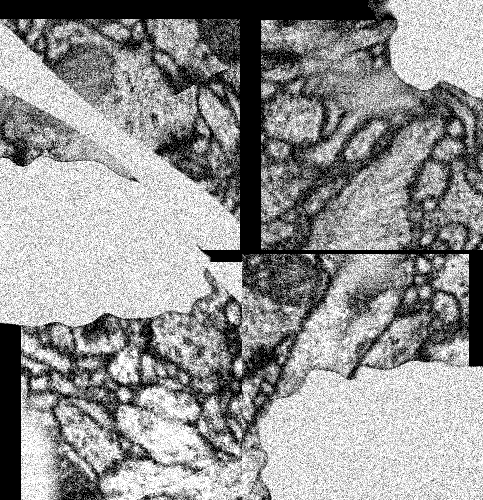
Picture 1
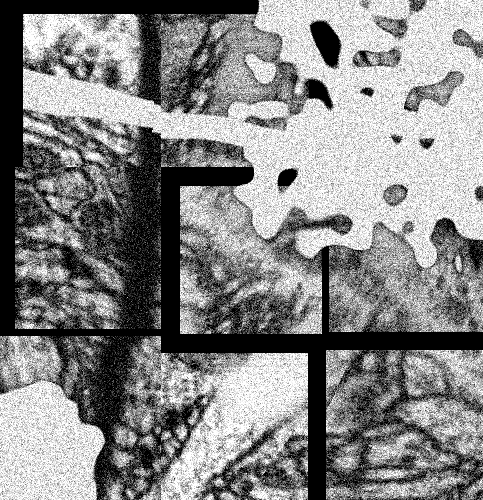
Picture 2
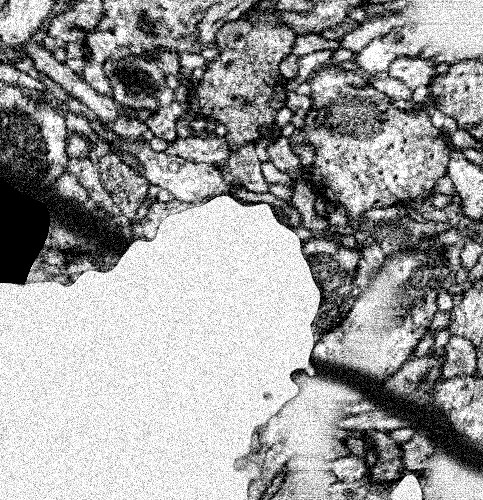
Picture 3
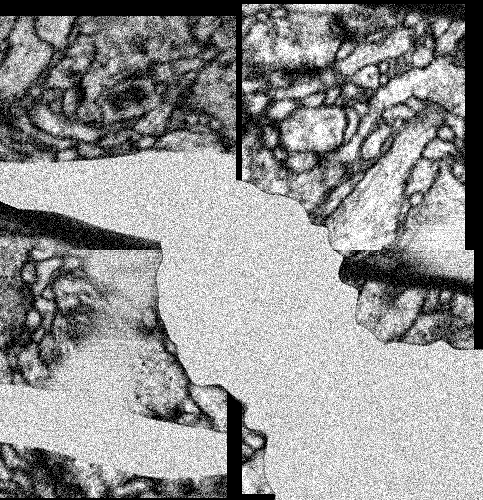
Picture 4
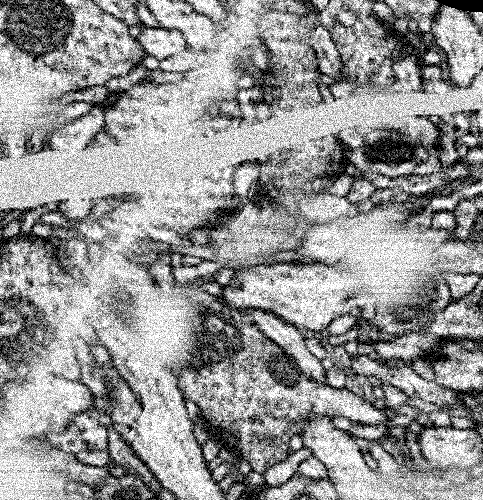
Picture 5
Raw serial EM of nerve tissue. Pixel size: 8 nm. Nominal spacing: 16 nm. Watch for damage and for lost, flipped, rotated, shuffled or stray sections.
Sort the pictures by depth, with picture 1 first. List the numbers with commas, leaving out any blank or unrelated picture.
1, 4, 3, 2, 5

